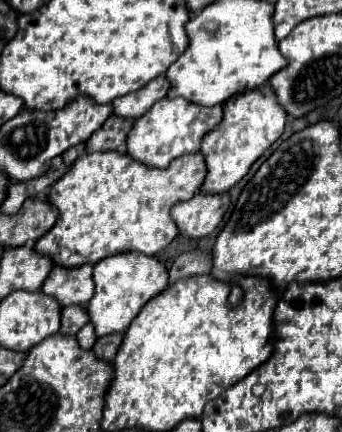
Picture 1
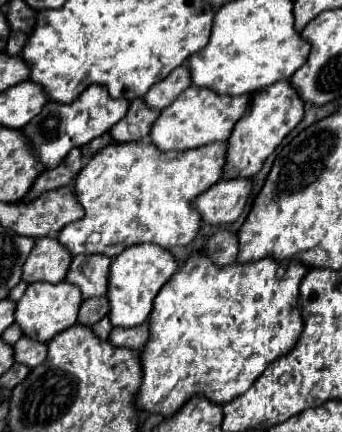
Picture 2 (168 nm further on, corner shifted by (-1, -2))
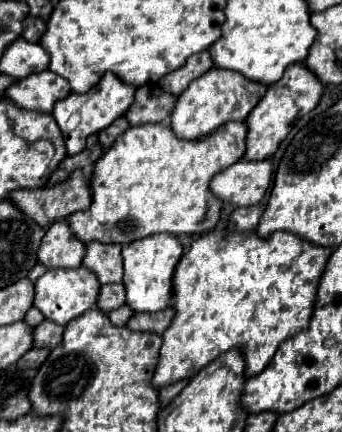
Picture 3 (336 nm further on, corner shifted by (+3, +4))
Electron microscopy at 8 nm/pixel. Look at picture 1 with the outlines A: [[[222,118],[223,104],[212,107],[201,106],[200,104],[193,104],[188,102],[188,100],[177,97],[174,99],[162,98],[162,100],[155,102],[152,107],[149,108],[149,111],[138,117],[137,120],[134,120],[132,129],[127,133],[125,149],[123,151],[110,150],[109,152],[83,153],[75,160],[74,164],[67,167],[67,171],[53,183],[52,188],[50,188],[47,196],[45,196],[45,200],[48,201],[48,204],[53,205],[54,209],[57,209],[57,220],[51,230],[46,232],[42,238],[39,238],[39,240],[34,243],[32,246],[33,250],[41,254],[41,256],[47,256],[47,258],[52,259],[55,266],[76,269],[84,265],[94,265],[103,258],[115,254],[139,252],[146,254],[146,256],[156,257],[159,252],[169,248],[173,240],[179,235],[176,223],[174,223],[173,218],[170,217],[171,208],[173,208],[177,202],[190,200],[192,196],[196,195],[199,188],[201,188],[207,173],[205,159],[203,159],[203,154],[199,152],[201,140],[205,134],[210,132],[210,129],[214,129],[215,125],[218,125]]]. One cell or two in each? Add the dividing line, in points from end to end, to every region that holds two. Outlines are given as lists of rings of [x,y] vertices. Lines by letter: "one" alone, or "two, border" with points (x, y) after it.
A: two, border (124, 150), (132, 159), (147, 166), (160, 168), (180, 155), (198, 152)

